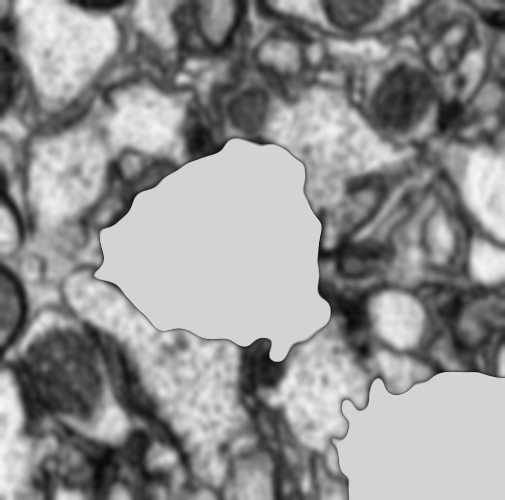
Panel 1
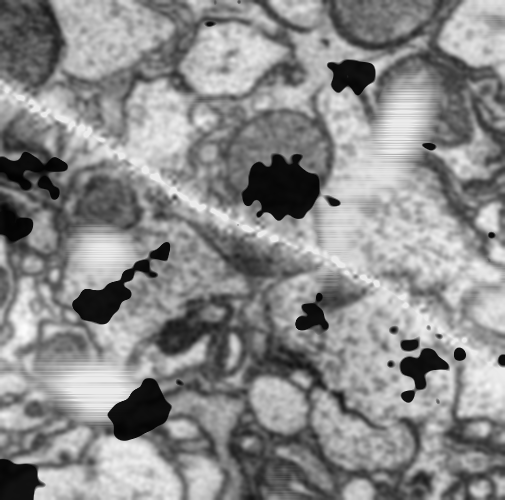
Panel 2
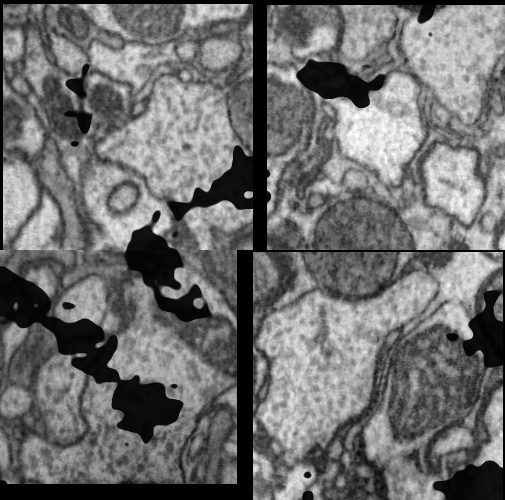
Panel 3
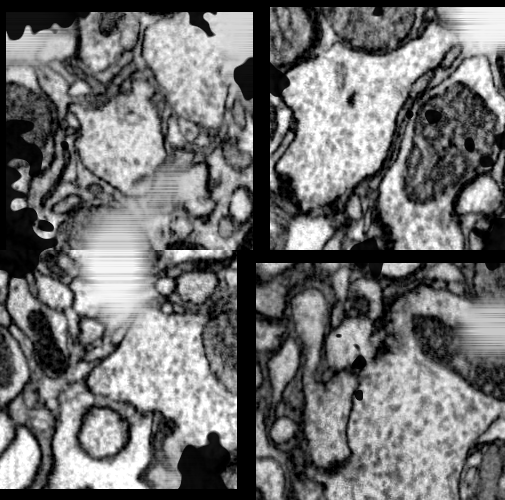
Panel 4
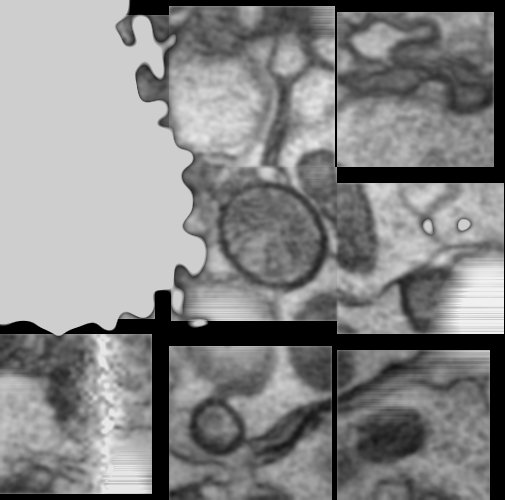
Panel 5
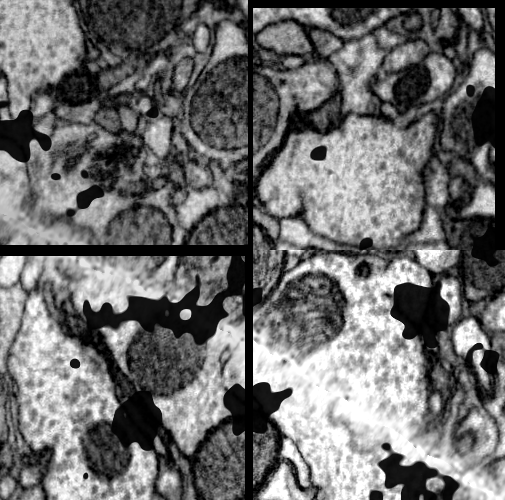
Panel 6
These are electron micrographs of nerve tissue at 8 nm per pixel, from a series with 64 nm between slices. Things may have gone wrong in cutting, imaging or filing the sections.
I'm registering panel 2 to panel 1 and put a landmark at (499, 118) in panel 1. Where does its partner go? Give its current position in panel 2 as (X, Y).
(59, 456)

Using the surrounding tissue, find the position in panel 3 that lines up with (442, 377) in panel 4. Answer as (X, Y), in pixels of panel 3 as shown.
(171, 348)

